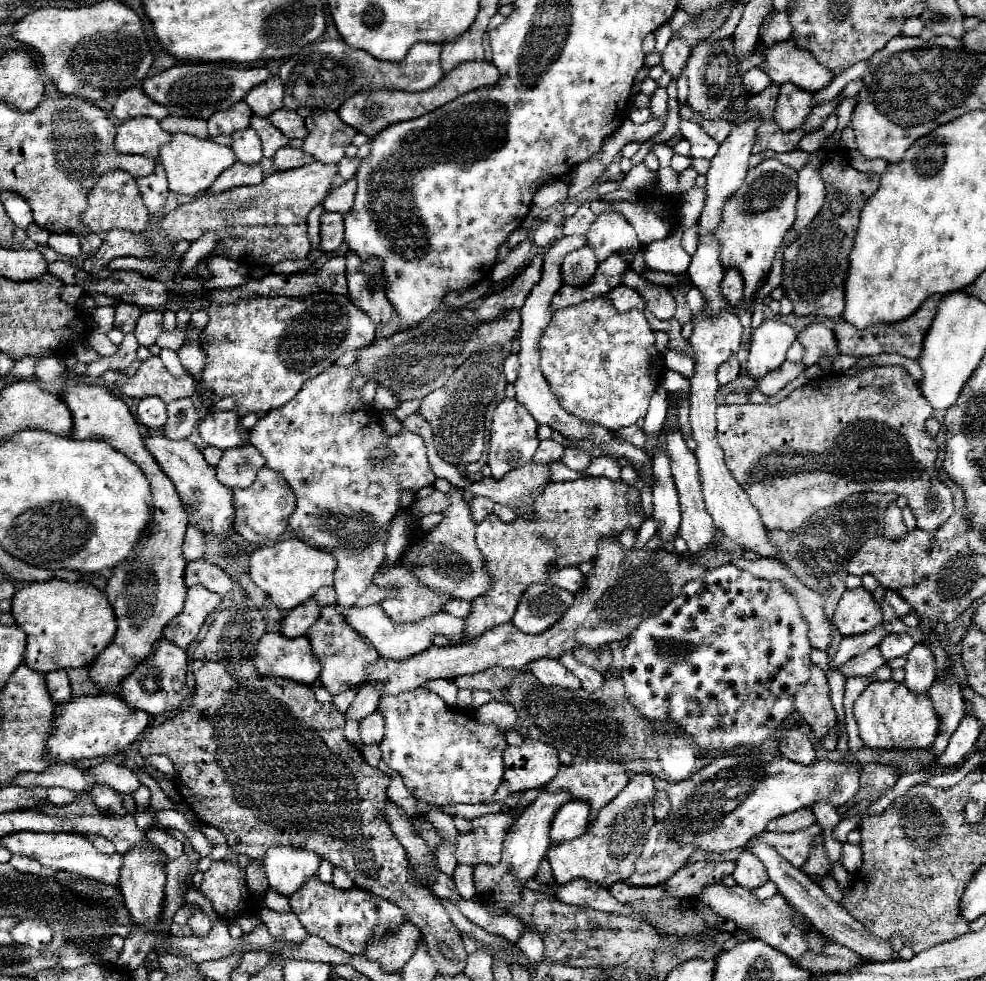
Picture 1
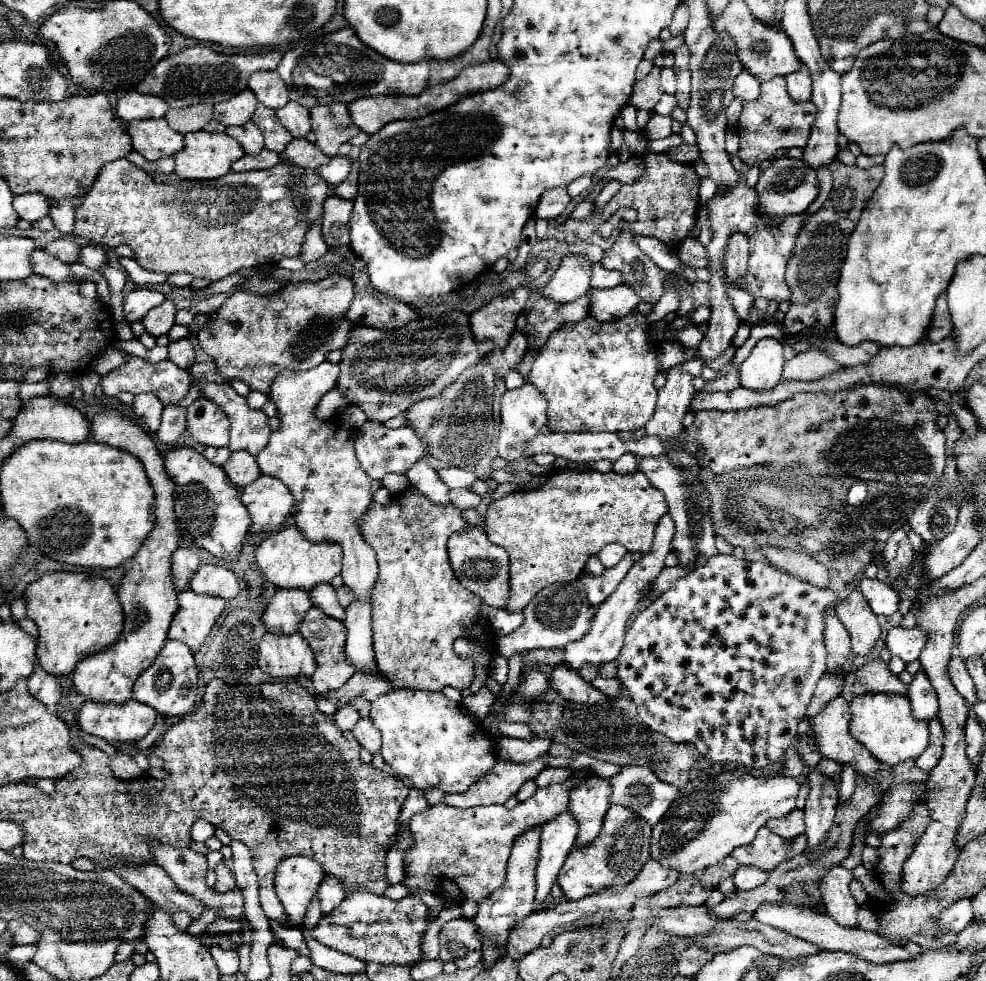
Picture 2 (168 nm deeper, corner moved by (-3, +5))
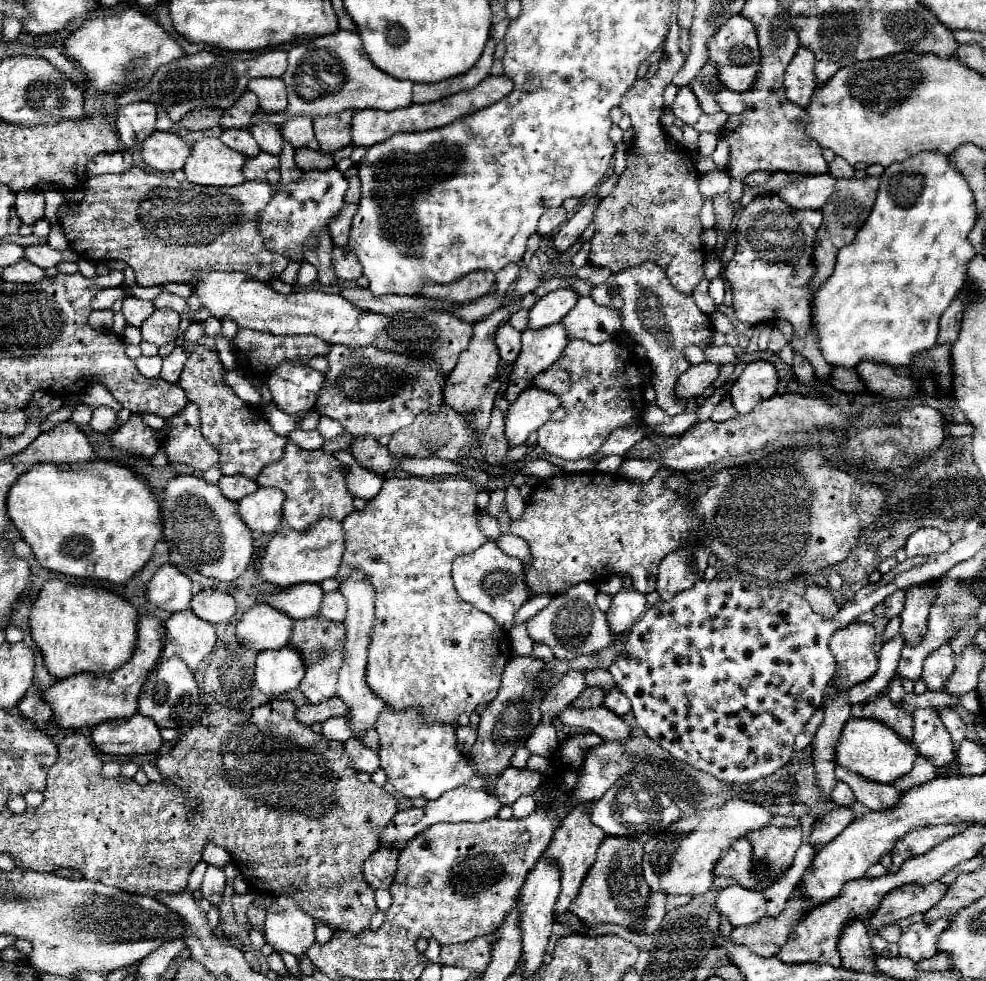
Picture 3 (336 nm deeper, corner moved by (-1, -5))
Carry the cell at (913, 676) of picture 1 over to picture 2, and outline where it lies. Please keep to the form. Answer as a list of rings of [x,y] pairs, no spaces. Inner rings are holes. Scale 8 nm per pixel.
[[[921,673],[915,675],[913,683],[909,685],[909,701],[911,701],[911,709],[913,709],[913,717],[917,721],[925,721],[929,723],[931,719],[937,717],[937,695],[933,691],[933,687],[929,685],[929,679]]]

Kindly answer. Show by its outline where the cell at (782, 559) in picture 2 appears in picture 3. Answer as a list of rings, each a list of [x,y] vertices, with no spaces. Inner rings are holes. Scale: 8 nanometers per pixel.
[[[807,583],[805,587],[805,599],[811,603],[815,613],[821,613],[825,617],[833,617],[835,611],[839,611],[833,591],[827,585],[817,585],[817,583]]]

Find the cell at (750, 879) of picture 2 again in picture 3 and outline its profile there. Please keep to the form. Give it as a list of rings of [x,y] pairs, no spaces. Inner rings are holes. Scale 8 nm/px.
[[[731,885],[723,889],[717,897],[717,913],[727,915],[731,925],[749,925],[765,915],[767,901],[761,893],[745,889],[741,885]]]

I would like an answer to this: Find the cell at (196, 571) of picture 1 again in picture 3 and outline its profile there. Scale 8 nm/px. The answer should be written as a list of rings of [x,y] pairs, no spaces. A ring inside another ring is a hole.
[[[205,589],[205,591],[199,591],[197,595],[193,595],[191,609],[201,619],[217,625],[217,623],[229,621],[235,615],[237,603],[235,603],[233,595],[229,595],[221,589]]]

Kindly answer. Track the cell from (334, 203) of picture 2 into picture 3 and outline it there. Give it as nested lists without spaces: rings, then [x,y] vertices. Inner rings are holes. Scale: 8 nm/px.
[[[345,205],[335,219],[331,219],[329,223],[329,233],[331,233],[331,241],[335,247],[345,247],[347,239],[349,239],[349,231],[351,231],[351,221],[353,215],[357,211],[357,205]]]

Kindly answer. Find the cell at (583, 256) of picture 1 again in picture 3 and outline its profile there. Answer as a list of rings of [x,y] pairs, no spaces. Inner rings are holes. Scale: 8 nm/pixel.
[[[555,289],[543,295],[529,313],[529,327],[541,329],[559,323],[577,303],[579,295],[573,289]]]

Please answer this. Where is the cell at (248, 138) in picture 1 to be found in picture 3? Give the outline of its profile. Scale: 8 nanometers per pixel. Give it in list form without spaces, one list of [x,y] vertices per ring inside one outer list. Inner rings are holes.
[[[227,129],[227,131],[223,131],[223,133],[219,135],[219,139],[221,139],[227,147],[231,147],[231,149],[235,149],[235,151],[241,151],[241,153],[245,153],[247,157],[257,157],[257,155],[261,153],[257,141],[251,137],[251,133],[249,133],[247,129]]]

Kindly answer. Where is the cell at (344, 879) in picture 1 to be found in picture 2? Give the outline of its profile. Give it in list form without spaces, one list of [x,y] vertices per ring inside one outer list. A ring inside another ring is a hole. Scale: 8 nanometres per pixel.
[[[327,875],[321,881],[317,897],[319,897],[319,903],[321,903],[321,915],[329,915],[345,899],[345,891],[343,891],[343,885],[335,877]]]

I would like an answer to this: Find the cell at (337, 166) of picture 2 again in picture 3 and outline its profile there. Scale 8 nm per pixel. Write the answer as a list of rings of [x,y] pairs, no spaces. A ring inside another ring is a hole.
[[[333,167],[331,171],[323,171],[323,173],[321,171],[305,173],[299,181],[289,183],[287,189],[275,191],[271,203],[265,207],[263,213],[259,213],[259,223],[261,223],[259,229],[265,239],[267,249],[279,251],[287,255],[291,261],[293,259],[305,261],[303,247],[315,245],[315,239],[319,237],[321,229],[343,207],[345,191],[347,191],[347,179],[337,167]]]

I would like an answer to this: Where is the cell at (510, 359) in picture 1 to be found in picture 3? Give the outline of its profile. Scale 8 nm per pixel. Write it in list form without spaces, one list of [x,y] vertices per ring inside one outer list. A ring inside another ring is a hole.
[[[511,325],[499,327],[499,331],[497,331],[497,335],[495,335],[495,343],[497,343],[499,355],[501,355],[501,359],[503,359],[505,363],[513,363],[513,361],[517,359],[519,347],[521,347],[519,339],[521,339],[521,333],[515,331]]]

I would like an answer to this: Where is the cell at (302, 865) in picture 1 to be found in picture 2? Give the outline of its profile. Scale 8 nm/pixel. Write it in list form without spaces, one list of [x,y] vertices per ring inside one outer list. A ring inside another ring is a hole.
[[[287,857],[277,865],[275,891],[285,909],[285,927],[301,927],[325,873],[311,857]]]

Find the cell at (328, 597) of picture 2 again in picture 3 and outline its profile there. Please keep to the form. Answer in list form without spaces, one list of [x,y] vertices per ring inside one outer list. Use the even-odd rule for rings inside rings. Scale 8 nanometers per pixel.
[[[305,583],[303,587],[293,587],[291,591],[279,591],[263,599],[271,607],[291,615],[291,619],[307,619],[319,615],[323,589],[317,583]]]

